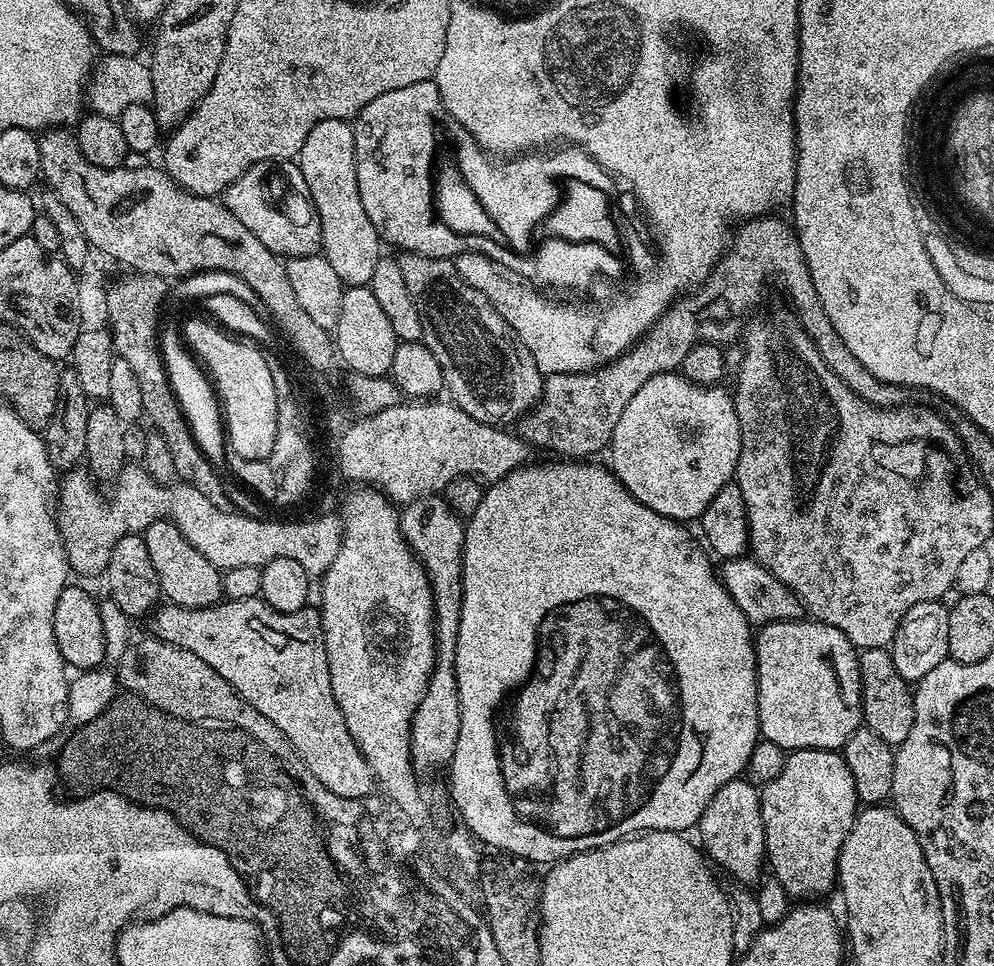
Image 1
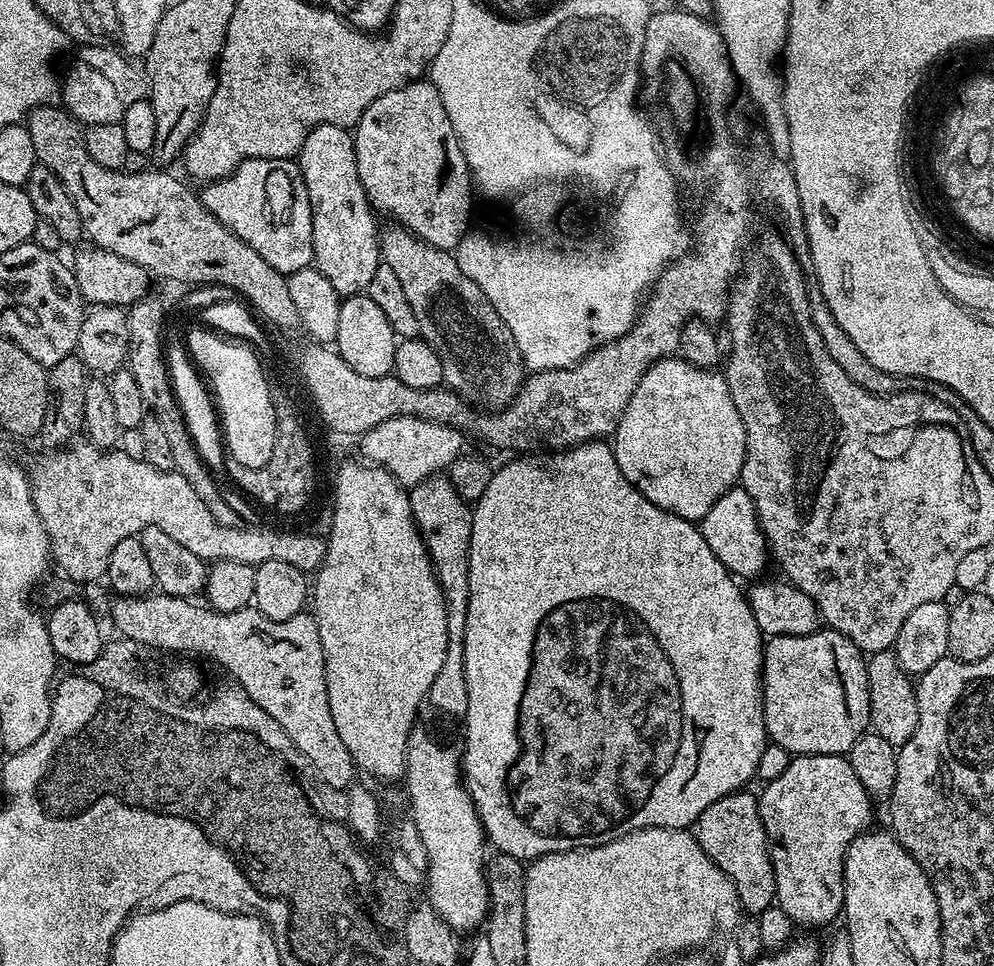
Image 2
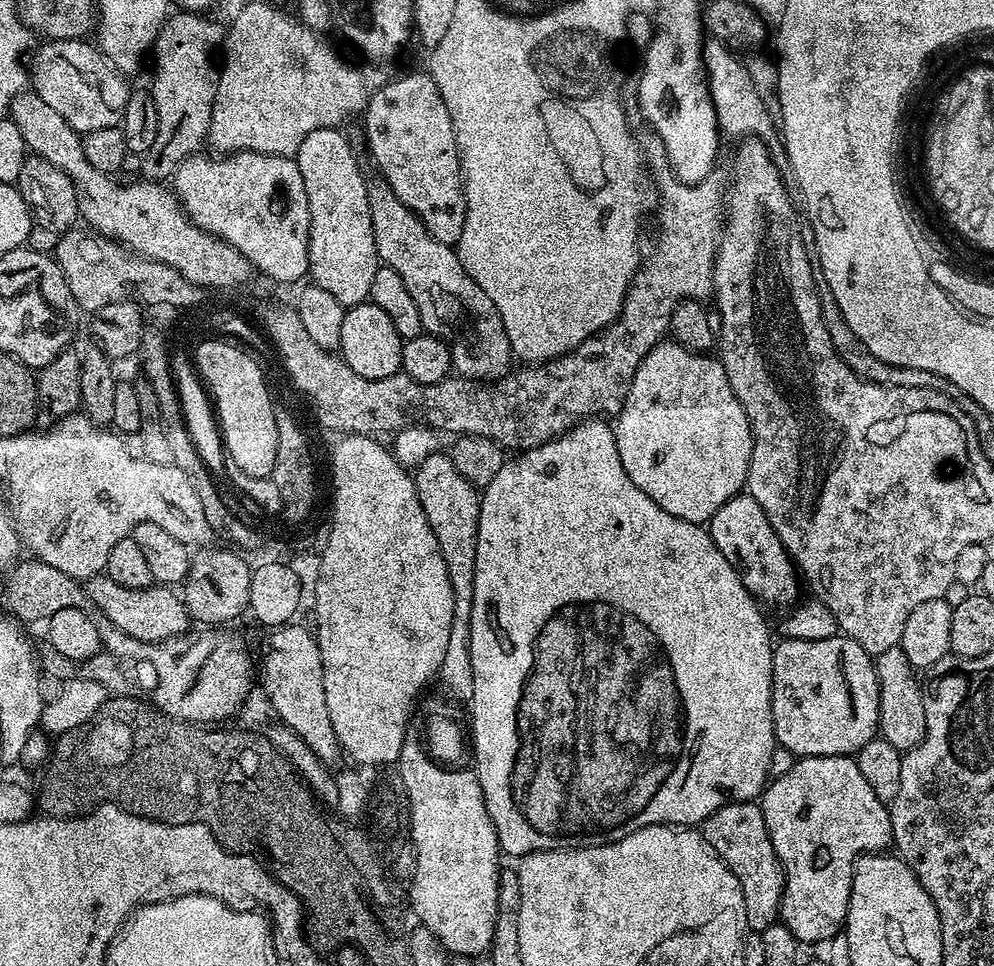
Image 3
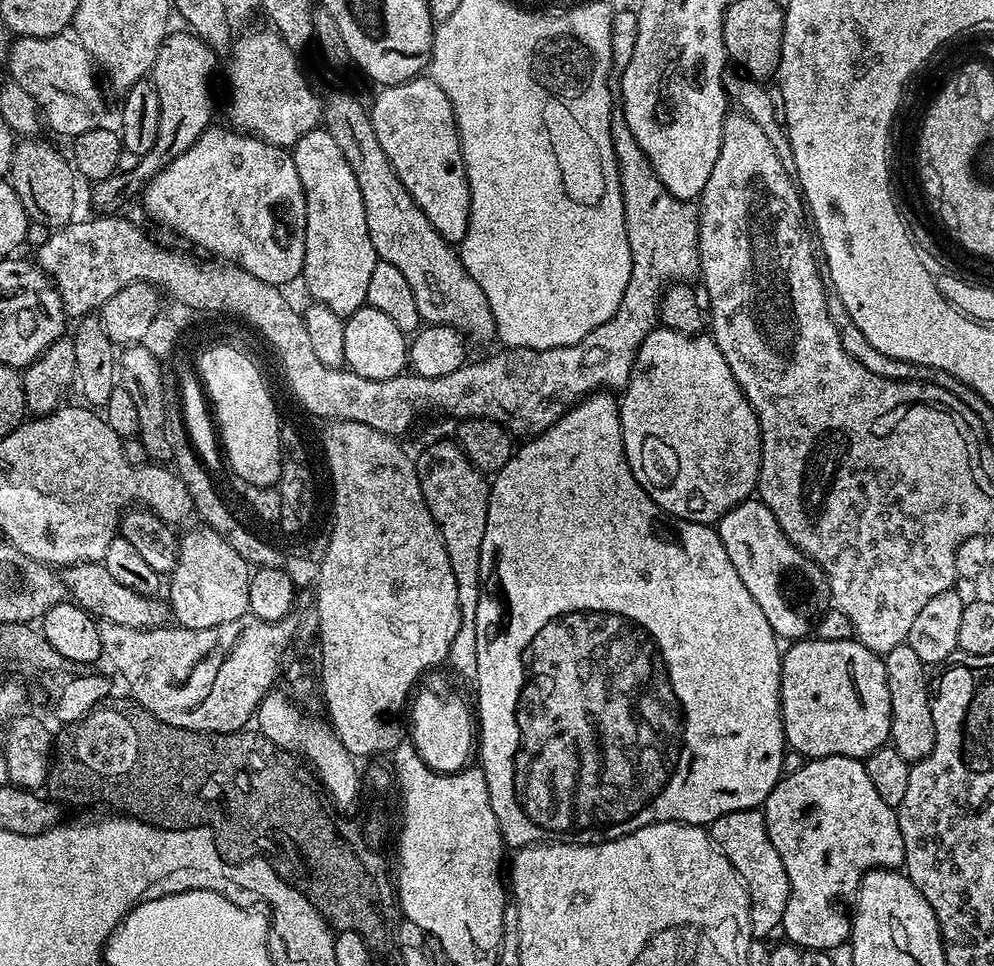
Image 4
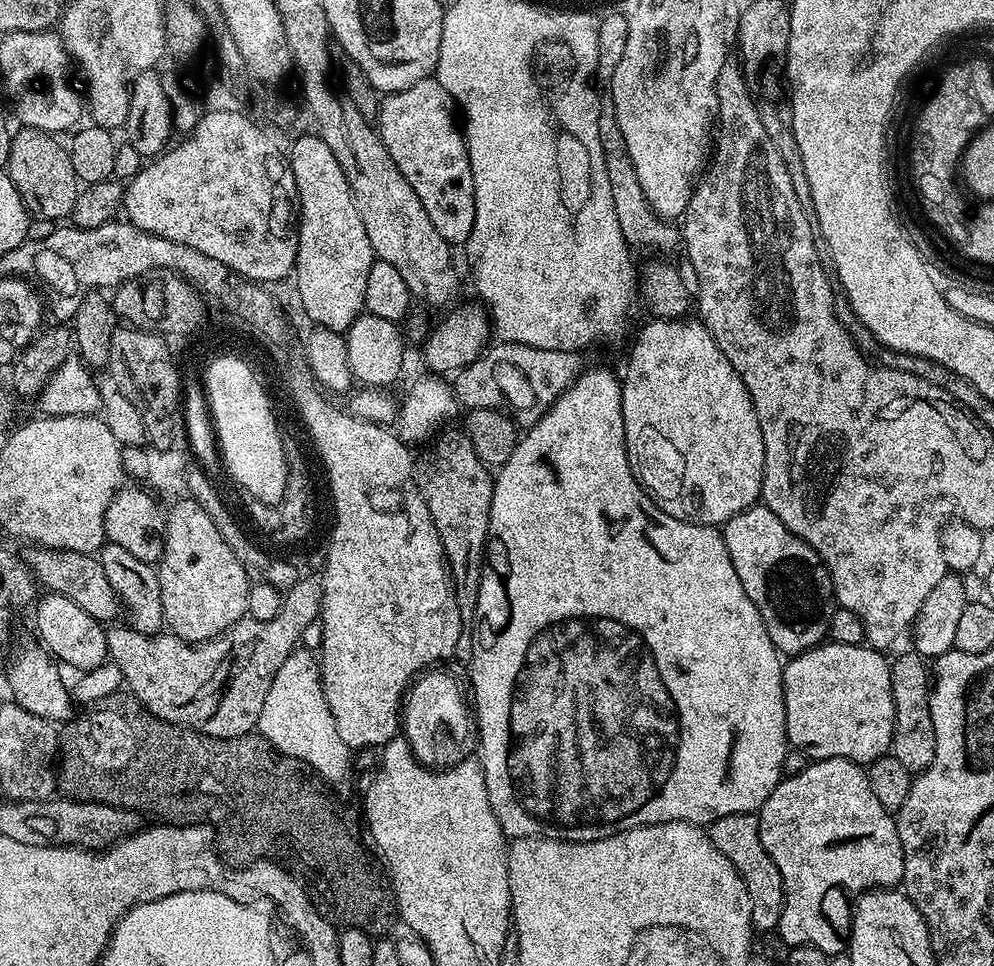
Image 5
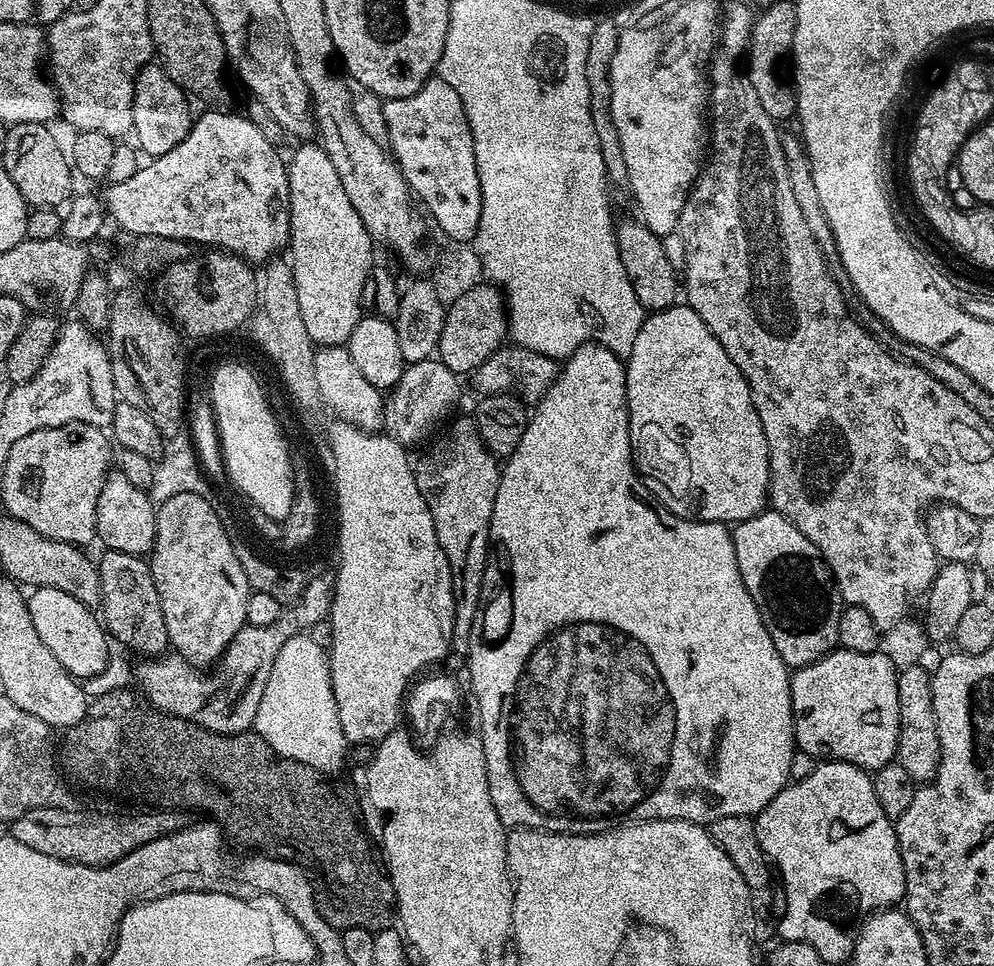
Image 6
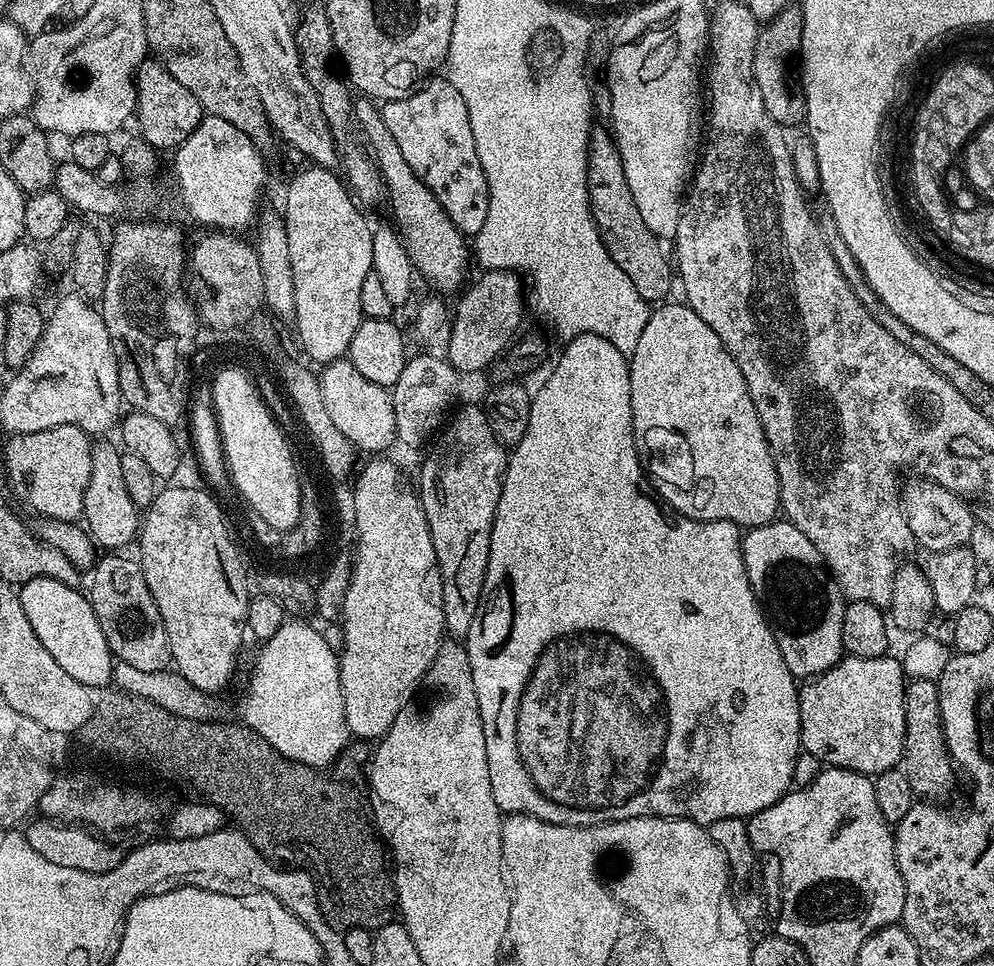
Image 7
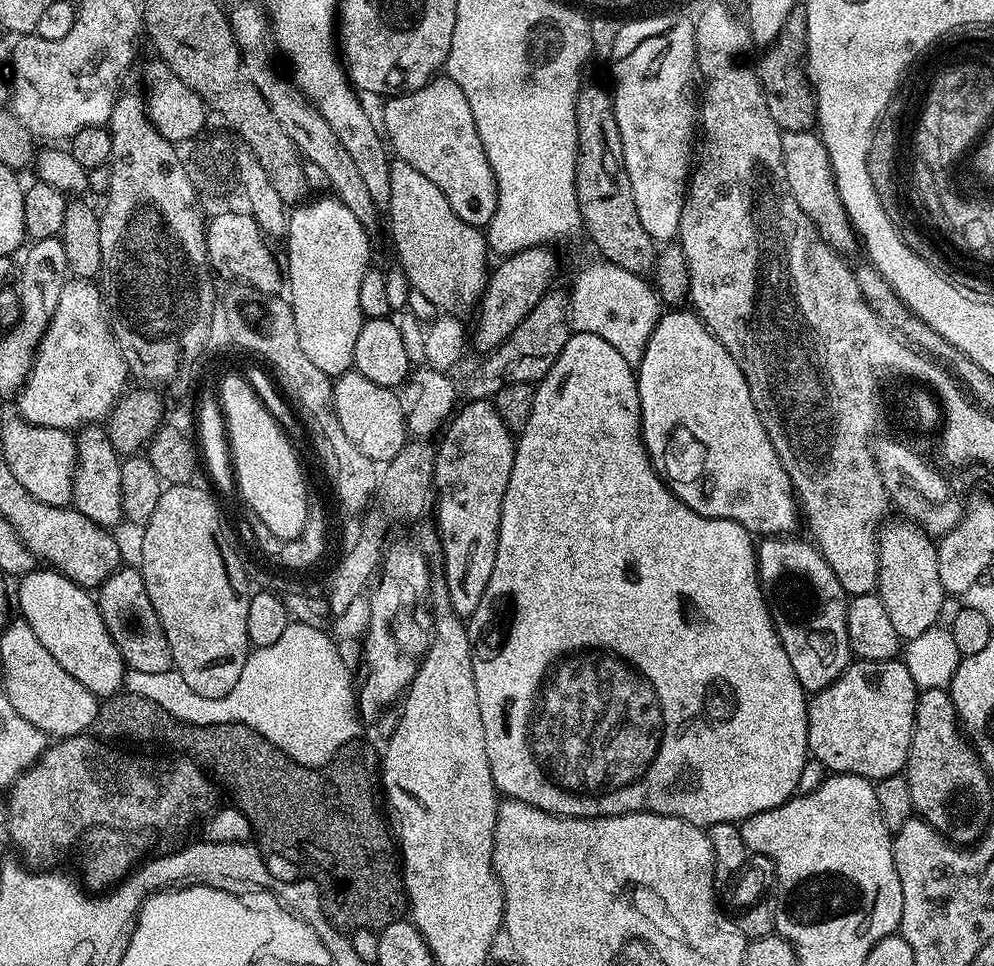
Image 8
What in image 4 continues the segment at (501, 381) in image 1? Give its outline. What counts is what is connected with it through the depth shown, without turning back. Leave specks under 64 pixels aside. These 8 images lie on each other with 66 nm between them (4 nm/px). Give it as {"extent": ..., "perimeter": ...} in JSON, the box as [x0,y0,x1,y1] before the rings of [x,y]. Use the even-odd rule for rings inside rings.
{"extent":[322,92,496,345],"perimeter":[[[336,92],[323,105],[322,124],[338,144],[338,150],[342,150],[342,158],[350,162],[350,170],[354,170],[358,190],[362,190],[362,206],[366,206],[366,230],[370,230],[377,257],[404,275],[414,293],[414,302],[418,302],[421,321],[425,325],[457,328],[469,345],[493,343],[496,323],[482,286],[470,278],[459,251],[434,230],[430,218],[422,214],[406,186],[402,186],[394,166],[390,166],[390,158],[386,158],[386,150],[378,146],[369,109],[354,97]]]}

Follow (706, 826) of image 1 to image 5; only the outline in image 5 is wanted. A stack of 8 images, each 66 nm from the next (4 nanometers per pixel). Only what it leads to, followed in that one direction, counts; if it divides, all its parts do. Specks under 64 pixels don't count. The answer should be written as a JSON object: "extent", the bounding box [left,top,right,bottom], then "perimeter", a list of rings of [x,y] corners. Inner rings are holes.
{"extent":[706,812,784,933],"perimeter":[[[751,812],[726,814],[726,818],[718,818],[713,824],[707,825],[706,831],[714,846],[718,846],[718,850],[730,858],[750,894],[753,929],[757,933],[775,933],[780,927],[784,909],[784,883],[778,866],[774,866],[774,858],[770,858],[770,854],[766,854],[766,846],[762,846],[759,819]]]}

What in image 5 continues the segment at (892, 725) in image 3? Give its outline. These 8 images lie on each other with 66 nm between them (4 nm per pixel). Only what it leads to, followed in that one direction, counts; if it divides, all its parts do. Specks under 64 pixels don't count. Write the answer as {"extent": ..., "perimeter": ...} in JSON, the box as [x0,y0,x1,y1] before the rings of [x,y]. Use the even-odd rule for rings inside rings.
{"extent":[890,650,934,774],"perimeter":[[[908,650],[905,656],[891,661],[890,690],[894,694],[894,734],[890,755],[898,758],[902,766],[913,774],[925,772],[934,762],[934,722],[930,718],[930,664],[925,657]]]}

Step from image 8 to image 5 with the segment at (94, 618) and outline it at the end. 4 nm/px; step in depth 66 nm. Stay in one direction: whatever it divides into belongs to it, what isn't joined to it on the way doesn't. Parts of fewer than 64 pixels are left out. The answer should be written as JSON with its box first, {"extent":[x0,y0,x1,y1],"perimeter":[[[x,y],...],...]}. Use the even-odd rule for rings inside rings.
{"extent":[35,592,109,674],"perimeter":[[[54,592],[44,594],[44,597],[41,595],[35,608],[36,632],[41,640],[39,643],[61,665],[69,664],[81,674],[102,666],[109,659],[105,625],[90,618],[90,614],[86,614],[86,610],[78,606],[78,602],[70,602],[70,598],[62,598],[62,594]]]}

